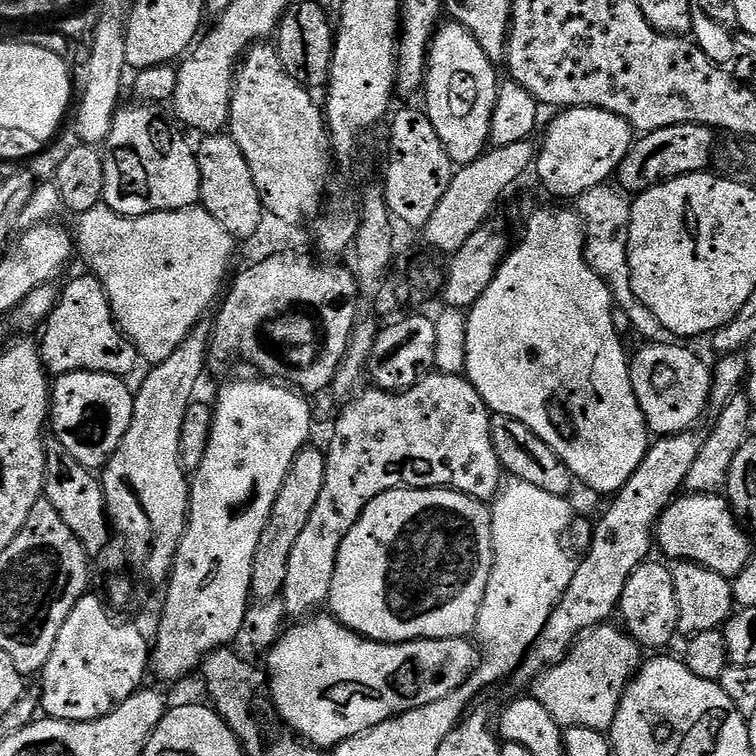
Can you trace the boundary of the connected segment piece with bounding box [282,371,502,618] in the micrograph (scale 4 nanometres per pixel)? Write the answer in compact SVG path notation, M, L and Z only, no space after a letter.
M433 371L405 392L383 392L375 386L366 388L357 391L336 416L332 441L326 447L326 482L322 482L322 494L318 494L318 502L314 502L306 527L302 534L298 534L294 550L290 550L282 599L285 613L289 617L296 616L292 618L311 617L327 605L340 544L374 498L392 488L450 488L464 496L488 502L499 488L502 469L490 434L493 413L464 376Z

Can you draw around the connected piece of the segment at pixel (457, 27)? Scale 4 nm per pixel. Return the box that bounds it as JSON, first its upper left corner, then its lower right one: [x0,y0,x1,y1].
[422,22,498,165]

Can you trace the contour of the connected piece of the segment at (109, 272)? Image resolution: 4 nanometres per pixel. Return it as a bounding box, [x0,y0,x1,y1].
[74,203,234,366]

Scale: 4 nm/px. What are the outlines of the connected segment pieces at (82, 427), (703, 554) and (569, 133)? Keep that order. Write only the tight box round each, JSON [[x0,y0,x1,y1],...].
[[50,372,136,469],[654,494,753,578],[534,108,634,201]]

